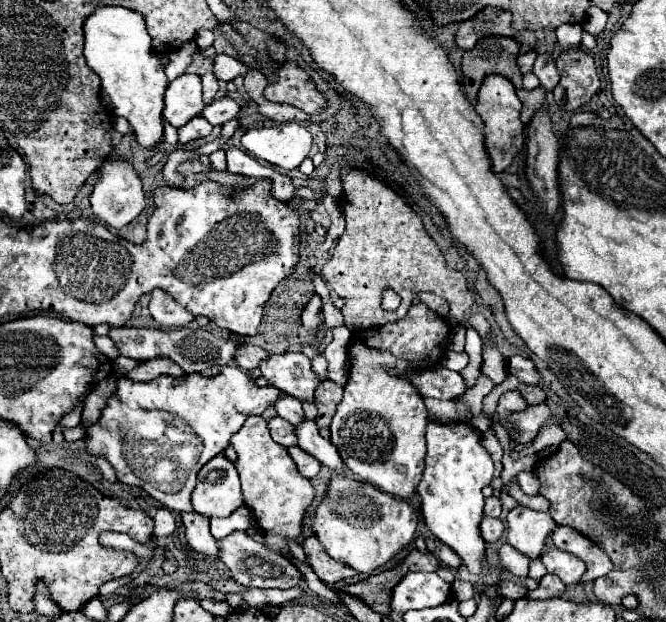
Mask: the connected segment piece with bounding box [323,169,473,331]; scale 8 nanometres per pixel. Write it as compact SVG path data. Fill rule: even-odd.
M345 169L341 177L345 189L341 207L347 219L347 229L337 239L333 255L323 267L323 279L333 287L333 291L337 291L339 297L347 299L341 309L345 325L351 331L359 331L361 327L377 327L403 319L413 303L413 293L419 291L443 297L451 307L449 315L453 315L457 323L463 323L465 311L473 305L467 279L463 273L451 271L445 265L439 247L425 233L421 217L385 183L365 171ZM391 249L397 249L395 255L391 255ZM385 287L391 287L401 297L397 311L389 313L379 307L381 291Z

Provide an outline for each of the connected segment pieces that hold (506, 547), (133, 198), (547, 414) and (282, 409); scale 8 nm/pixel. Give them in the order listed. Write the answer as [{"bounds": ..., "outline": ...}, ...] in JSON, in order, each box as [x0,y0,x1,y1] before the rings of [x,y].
[{"bounds":[499,543,529,577],"outline":[[[503,543],[499,549],[499,557],[501,563],[505,565],[505,569],[509,569],[513,575],[517,577],[527,577],[529,571],[529,557],[521,551],[517,551],[515,547],[511,547],[509,543]]]},{"bounds":[89,157,145,229],"outline":[[[119,157],[105,161],[105,165],[101,167],[101,177],[93,187],[89,201],[91,201],[93,215],[109,229],[123,229],[145,209],[145,195],[141,189],[141,181],[139,181],[135,169]]]},{"bounds":[513,403,551,443],"outline":[[[547,403],[533,405],[531,409],[525,409],[525,413],[519,413],[517,417],[513,417],[513,423],[517,425],[517,429],[521,429],[521,437],[517,441],[527,443],[527,441],[535,439],[535,433],[539,433],[539,429],[549,419],[551,419],[551,409]]]},{"bounds":[275,393,305,425],"outline":[[[283,393],[283,397],[277,401],[275,409],[277,409],[279,417],[287,419],[287,421],[293,423],[293,425],[299,425],[301,421],[305,421],[301,401],[293,401],[293,397],[285,397],[285,393]]]}]

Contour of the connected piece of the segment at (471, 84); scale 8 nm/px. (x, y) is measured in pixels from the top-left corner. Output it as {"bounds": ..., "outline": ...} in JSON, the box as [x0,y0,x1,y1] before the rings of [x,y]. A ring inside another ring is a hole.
{"bounds":[461,37,523,103],"outline":[[[483,37],[477,45],[463,53],[461,71],[465,93],[471,103],[477,103],[477,93],[487,75],[501,75],[509,79],[515,89],[523,89],[521,71],[515,65],[519,57],[519,43],[509,37]]]}

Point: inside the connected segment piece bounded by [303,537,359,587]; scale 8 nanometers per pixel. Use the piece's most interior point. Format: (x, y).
(330, 571)

